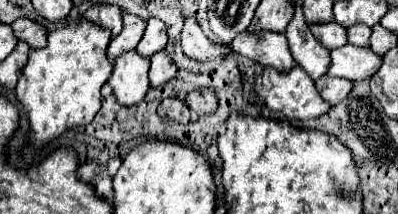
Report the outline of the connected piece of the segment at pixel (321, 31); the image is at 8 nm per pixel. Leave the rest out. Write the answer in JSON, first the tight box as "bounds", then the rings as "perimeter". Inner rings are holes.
{"bounds":[309,23,347,49],"perimeter":[[[309,23],[309,29],[327,49],[337,49],[347,43],[345,29],[339,23]]]}

